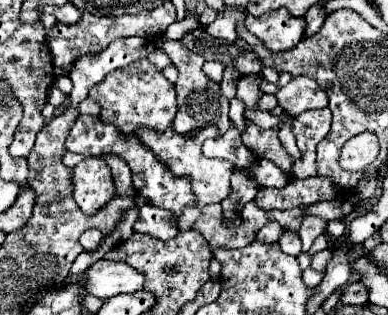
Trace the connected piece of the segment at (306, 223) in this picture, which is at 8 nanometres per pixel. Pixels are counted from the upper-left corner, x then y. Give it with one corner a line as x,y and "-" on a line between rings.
305,217
303,219
303,223
301,223
301,227
299,227
297,233
299,233
301,241
303,241
303,251
305,253
309,251
313,239
325,231
325,227
327,227
325,219
319,219
319,217

